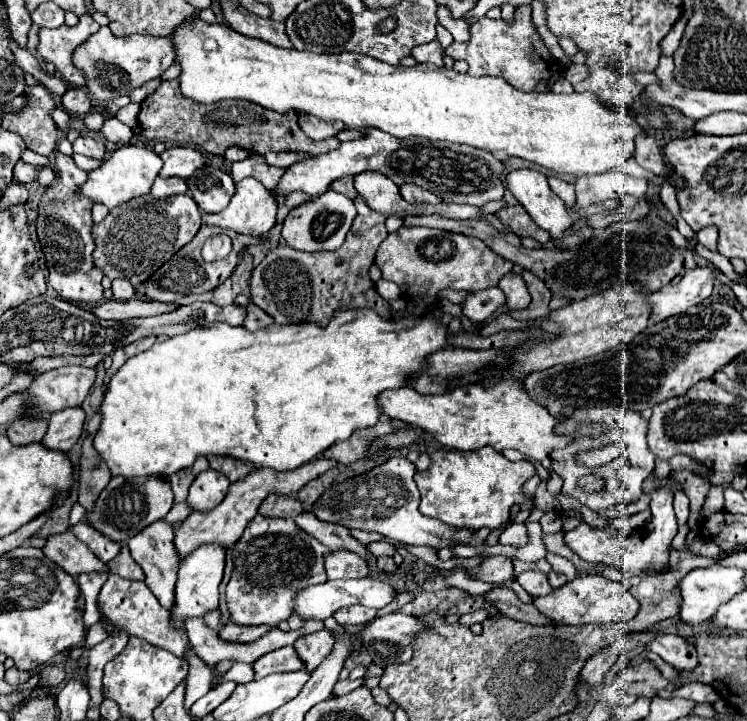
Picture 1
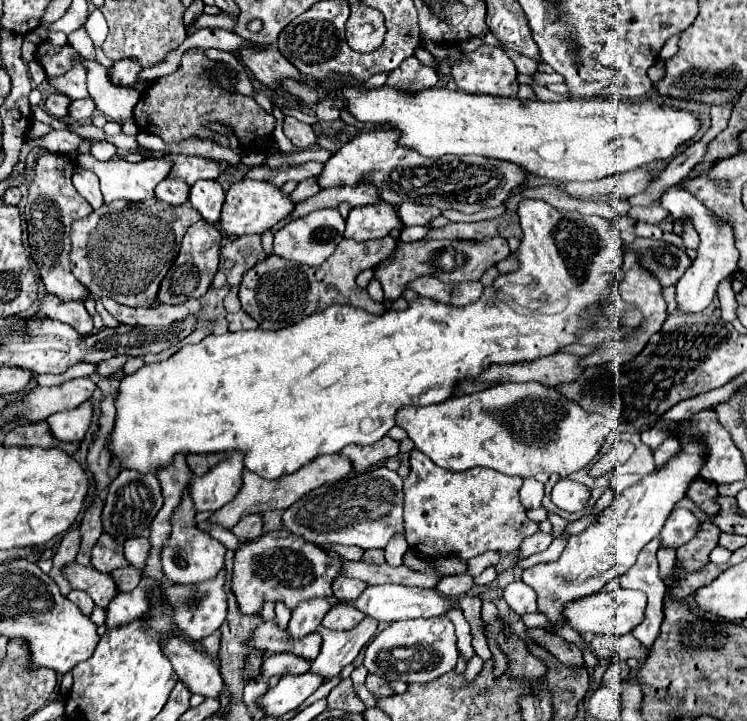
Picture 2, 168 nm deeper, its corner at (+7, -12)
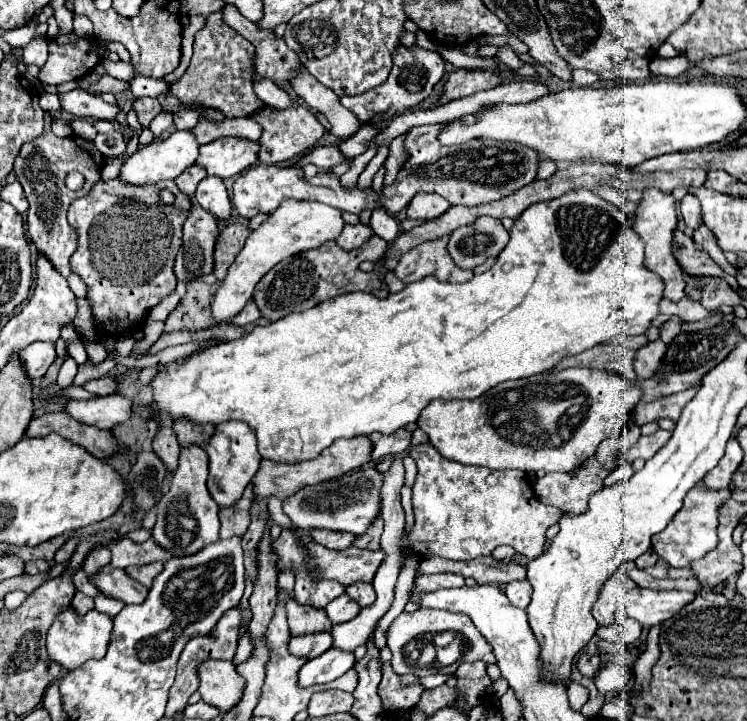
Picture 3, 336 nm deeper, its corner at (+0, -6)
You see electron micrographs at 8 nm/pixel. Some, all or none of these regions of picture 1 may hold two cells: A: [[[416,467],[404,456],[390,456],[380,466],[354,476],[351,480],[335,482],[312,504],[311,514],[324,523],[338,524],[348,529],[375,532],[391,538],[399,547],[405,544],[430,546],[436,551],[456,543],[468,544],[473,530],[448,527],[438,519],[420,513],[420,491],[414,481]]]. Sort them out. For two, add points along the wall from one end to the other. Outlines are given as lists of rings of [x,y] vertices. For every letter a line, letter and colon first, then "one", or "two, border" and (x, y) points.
A: one

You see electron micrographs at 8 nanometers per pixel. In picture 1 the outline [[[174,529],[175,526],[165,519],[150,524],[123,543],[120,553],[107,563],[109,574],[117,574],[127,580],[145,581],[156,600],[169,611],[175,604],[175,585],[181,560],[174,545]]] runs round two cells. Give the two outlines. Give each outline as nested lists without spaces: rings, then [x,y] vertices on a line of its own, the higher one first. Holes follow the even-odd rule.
[[[162,519],[157,523],[150,524],[144,528],[144,531],[137,532],[127,541],[132,558],[140,565],[144,575],[146,575],[145,584],[151,588],[152,594],[160,602],[160,605],[169,611],[172,611],[175,604],[175,585],[181,560],[176,545],[174,545],[174,529],[175,526]]]
[[[123,543],[120,553],[107,563],[109,574],[133,581],[145,581],[146,575],[140,565],[132,558],[127,543]]]

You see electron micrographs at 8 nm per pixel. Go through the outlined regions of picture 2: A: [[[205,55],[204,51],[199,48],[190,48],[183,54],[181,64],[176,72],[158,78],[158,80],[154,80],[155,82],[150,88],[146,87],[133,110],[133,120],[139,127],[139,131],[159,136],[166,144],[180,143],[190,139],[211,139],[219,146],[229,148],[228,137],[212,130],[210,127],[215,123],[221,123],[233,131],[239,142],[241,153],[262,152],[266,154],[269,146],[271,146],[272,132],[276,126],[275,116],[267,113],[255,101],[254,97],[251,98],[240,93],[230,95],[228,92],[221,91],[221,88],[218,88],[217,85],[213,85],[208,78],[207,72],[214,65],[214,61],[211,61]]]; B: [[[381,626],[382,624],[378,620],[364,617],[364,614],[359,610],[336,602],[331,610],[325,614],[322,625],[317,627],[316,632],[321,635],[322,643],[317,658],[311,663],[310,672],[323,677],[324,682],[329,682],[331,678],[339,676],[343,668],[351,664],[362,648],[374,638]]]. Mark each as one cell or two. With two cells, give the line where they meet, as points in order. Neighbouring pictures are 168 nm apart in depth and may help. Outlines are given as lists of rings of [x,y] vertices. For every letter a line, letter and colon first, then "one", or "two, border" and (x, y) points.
A: one
B: two, border (363, 616), (352, 628), (343, 631), (329, 629), (322, 625)

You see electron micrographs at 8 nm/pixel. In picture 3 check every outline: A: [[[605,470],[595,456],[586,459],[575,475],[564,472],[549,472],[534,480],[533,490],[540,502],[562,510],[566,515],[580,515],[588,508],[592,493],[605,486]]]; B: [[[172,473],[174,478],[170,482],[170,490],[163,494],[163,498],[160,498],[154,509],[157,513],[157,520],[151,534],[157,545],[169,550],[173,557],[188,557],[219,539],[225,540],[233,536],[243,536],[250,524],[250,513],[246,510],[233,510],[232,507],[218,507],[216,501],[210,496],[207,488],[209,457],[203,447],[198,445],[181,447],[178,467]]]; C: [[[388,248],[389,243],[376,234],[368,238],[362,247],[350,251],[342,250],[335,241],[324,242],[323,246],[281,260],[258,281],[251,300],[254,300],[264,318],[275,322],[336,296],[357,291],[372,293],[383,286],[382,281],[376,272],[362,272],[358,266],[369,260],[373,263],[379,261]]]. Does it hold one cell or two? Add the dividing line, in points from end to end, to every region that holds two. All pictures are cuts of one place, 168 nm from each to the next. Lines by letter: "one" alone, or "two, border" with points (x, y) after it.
A: one
B: two, border (220, 507), (217, 514), (219, 519), (219, 538)
C: one

